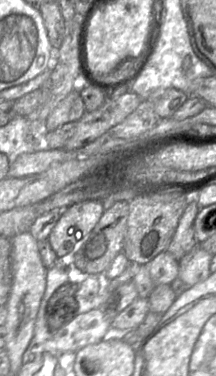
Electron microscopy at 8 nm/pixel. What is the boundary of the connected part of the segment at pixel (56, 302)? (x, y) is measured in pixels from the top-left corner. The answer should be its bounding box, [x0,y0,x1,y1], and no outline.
[45,282,94,332]

